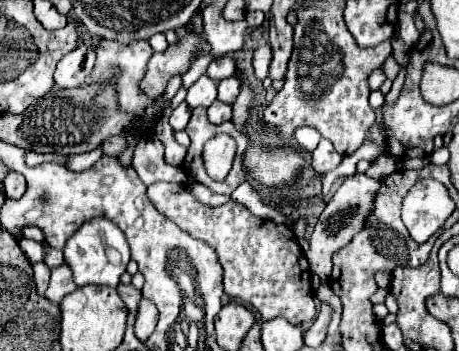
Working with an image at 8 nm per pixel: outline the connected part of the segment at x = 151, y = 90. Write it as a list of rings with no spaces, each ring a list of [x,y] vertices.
[[[185,35],[179,45],[169,47],[165,53],[153,53],[147,65],[145,79],[141,81],[143,91],[149,97],[155,97],[161,91],[165,91],[165,85],[173,75],[181,75],[189,69],[191,53],[195,49],[197,49],[197,37]]]

